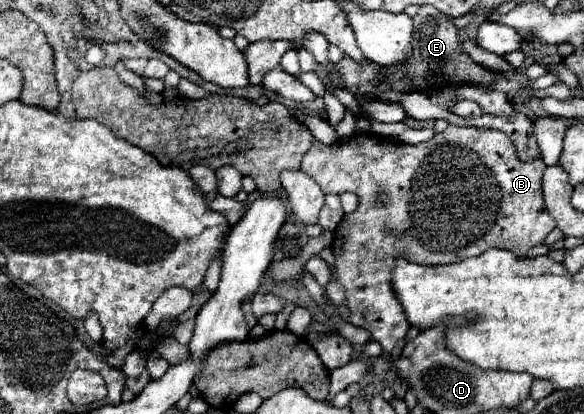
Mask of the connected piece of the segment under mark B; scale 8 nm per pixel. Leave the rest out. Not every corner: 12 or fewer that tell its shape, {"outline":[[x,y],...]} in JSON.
{"outline":[[496,129],[354,133],[302,157],[358,195],[334,231],[350,323],[388,373],[394,259],[524,257],[556,227],[542,159]]}

